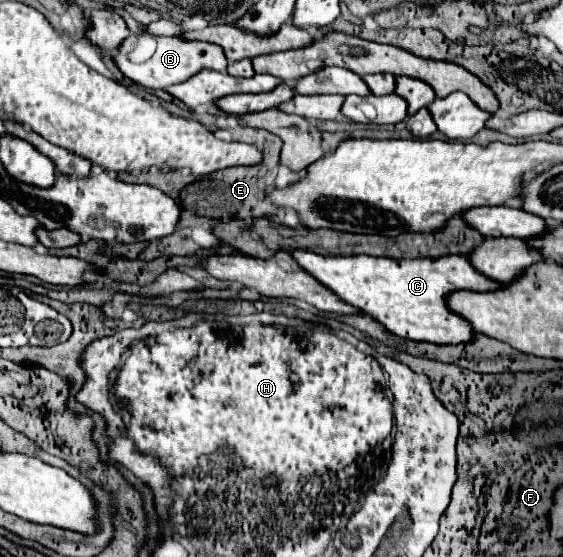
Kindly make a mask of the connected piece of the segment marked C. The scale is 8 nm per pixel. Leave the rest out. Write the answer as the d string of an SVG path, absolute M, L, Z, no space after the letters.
M295 249L289 251L295 263L315 277L321 285L333 291L341 301L357 307L363 315L379 321L389 333L429 343L463 343L469 341L473 331L471 325L459 315L451 313L445 305L445 295L457 289L491 291L497 289L497 281L477 277L463 255L443 255L437 259L389 259L371 255L349 255L349 257L323 257L311 251Z

